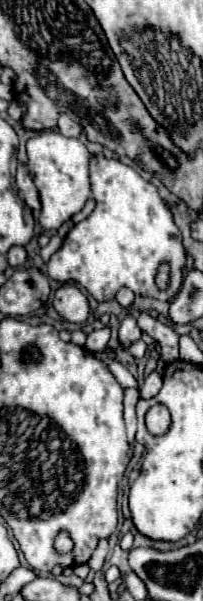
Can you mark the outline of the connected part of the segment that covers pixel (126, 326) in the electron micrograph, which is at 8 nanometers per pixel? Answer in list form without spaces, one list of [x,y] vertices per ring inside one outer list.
[[[127,315],[123,321],[121,321],[121,329],[119,329],[119,341],[127,347],[129,343],[141,339],[141,329],[137,325],[137,319],[133,315]]]

